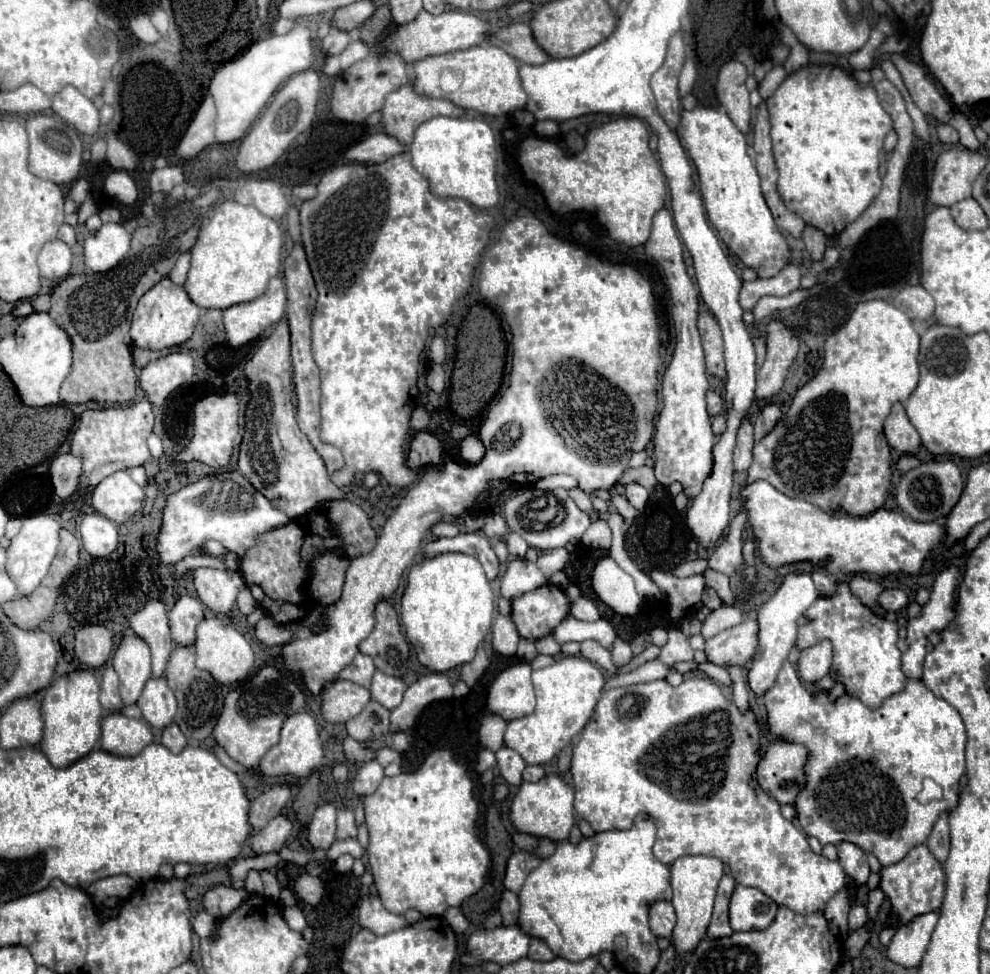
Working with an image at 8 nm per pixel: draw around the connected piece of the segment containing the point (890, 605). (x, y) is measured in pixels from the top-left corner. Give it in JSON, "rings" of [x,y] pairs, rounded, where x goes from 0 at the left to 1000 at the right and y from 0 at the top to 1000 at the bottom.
{"rings":[[[894,605],[886,617],[894,627],[902,627],[902,629],[908,629],[916,623],[916,611],[908,605]]]}

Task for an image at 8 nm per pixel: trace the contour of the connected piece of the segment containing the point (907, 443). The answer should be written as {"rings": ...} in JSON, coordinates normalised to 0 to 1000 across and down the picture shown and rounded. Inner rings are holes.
{"rings":[[[904,414],[900,426],[894,430],[894,449],[908,467],[924,467],[930,459],[926,440],[918,434],[910,414]]]}

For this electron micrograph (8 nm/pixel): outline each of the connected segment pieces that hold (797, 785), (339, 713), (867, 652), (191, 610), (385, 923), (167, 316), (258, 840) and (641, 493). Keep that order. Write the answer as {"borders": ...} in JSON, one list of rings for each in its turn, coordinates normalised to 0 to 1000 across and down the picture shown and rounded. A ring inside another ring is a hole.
{"borders":[[[[783,761],[771,773],[765,785],[765,802],[773,814],[779,814],[787,826],[801,824],[813,806],[811,783],[815,769],[805,763]]],[[[346,697],[330,703],[324,716],[326,736],[334,742],[351,742],[355,736],[363,734],[365,728],[375,720],[373,707]]],[[[847,599],[839,613],[827,613],[817,627],[815,642],[807,646],[807,666],[823,662],[827,656],[841,660],[841,687],[854,701],[858,714],[866,714],[876,726],[888,726],[892,718],[912,707],[914,693],[910,689],[910,668],[906,666],[906,640],[896,638],[860,611],[856,599]]],[[[183,611],[177,623],[171,627],[173,654],[181,662],[197,660],[197,644],[207,636],[207,623],[201,615],[193,611]]],[[[381,919],[367,921],[367,927],[363,931],[363,948],[365,952],[377,956],[379,960],[391,960],[395,956],[401,956],[411,950],[411,946],[405,939],[393,937]]],[[[165,286],[155,297],[151,297],[138,311],[132,330],[134,354],[140,358],[155,358],[155,360],[183,354],[193,348],[199,328],[201,328],[201,315],[189,305],[187,297],[175,293],[171,286]]],[[[278,839],[274,841],[260,857],[256,857],[254,861],[254,872],[258,878],[266,878],[272,874],[282,874],[282,870],[290,863],[290,859],[294,857],[296,845],[288,839]]],[[[637,496],[629,502],[633,514],[643,523],[643,525],[649,525],[652,516],[654,516],[654,510],[656,510],[656,504],[652,500],[647,500],[645,496]]]]}

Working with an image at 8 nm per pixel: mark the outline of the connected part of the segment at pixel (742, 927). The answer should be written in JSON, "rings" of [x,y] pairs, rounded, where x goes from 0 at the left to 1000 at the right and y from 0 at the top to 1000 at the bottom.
{"rings":[[[744,909],[738,921],[736,941],[740,956],[771,956],[785,939],[787,929],[761,911]]]}

